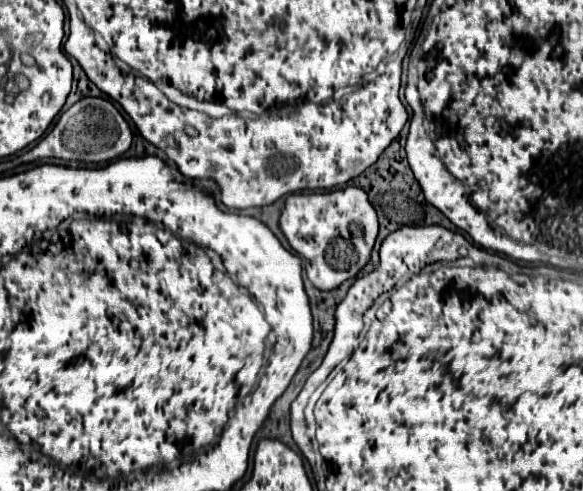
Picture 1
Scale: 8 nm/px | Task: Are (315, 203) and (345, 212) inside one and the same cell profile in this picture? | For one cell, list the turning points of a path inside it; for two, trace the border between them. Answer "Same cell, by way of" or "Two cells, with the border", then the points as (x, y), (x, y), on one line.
Same cell, by way of (336, 195)

